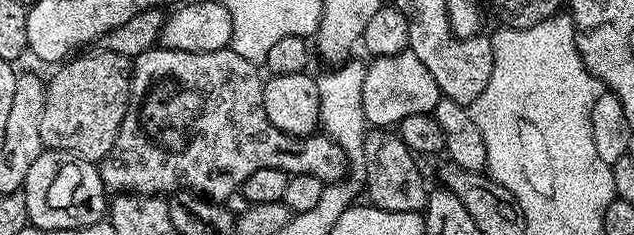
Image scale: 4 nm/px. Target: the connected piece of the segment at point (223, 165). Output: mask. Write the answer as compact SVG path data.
M156 46L154 48L150 48L149 51L145 54L134 57L133 63L131 65L131 101L129 102L129 106L127 107L125 118L121 122L121 130L117 134L117 142L113 142L113 150L109 150L109 154L98 165L99 173L101 174L101 178L103 179L104 188L106 188L108 193L111 194L140 192L141 194L145 194L146 196L163 196L164 194L174 194L176 192L190 190L192 192L198 192L200 196L206 196L209 200L213 200L216 202L227 202L227 199L229 199L230 196L234 194L234 192L236 195L236 193L238 193L240 189L242 189L245 178L249 178L249 174L253 174L253 170L281 170L282 172L286 172L288 176L296 176L297 174L313 174L313 178L321 178L324 182L324 185L342 181L344 177L346 177L343 175L346 174L347 168L349 169L349 161L347 159L347 155L344 154L341 150L341 146L337 146L337 142L335 140L329 139L326 134L316 134L314 136L290 136L289 134L285 134L281 130L277 130L277 126L273 126L273 122L269 122L269 114L265 114L265 106L263 105L263 80L259 78L255 80L255 72L257 72L256 65L251 64L245 58L241 58L241 54L237 54L229 46L219 50L213 50L212 53L186 52L185 50L167 49L162 46Z

